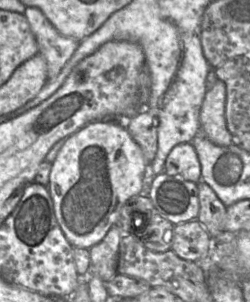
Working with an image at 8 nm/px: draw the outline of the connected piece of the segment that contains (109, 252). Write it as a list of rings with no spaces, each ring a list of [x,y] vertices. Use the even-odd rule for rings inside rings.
[[[113,226],[106,236],[96,245],[89,248],[91,272],[108,282],[117,274],[119,244],[123,234]]]

